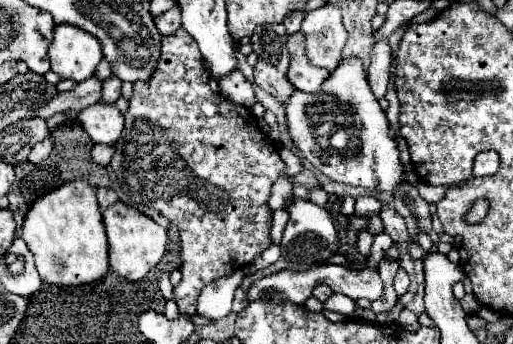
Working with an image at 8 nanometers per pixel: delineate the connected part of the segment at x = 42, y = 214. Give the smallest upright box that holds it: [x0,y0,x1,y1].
[22,179,108,285]

